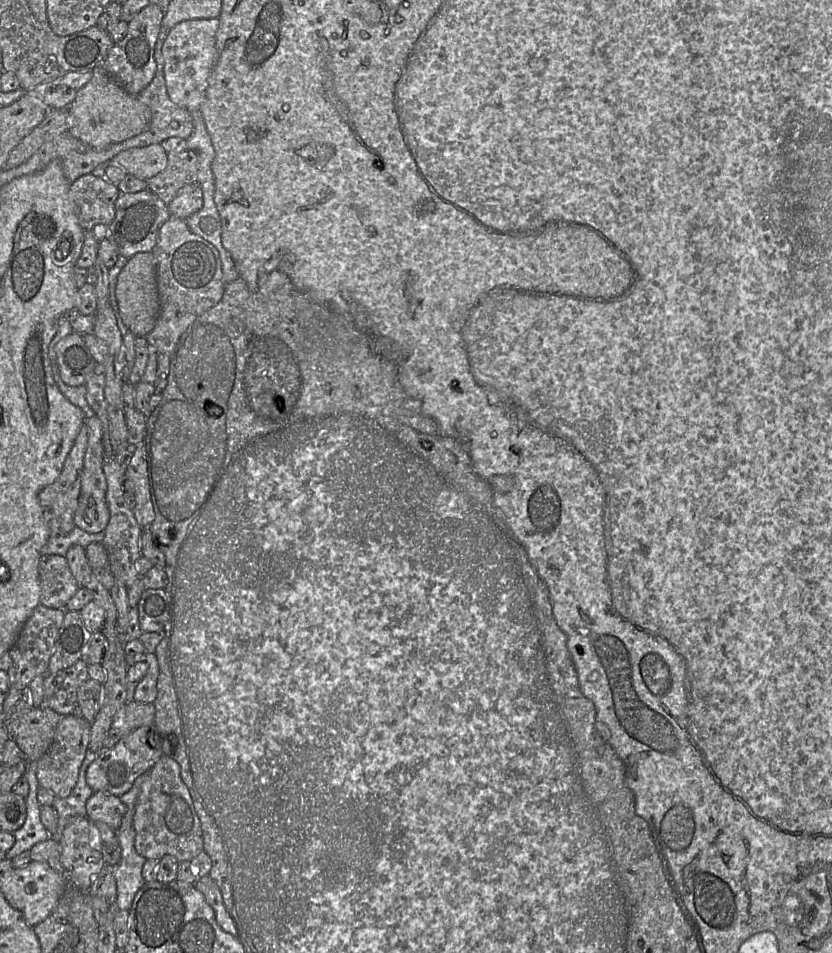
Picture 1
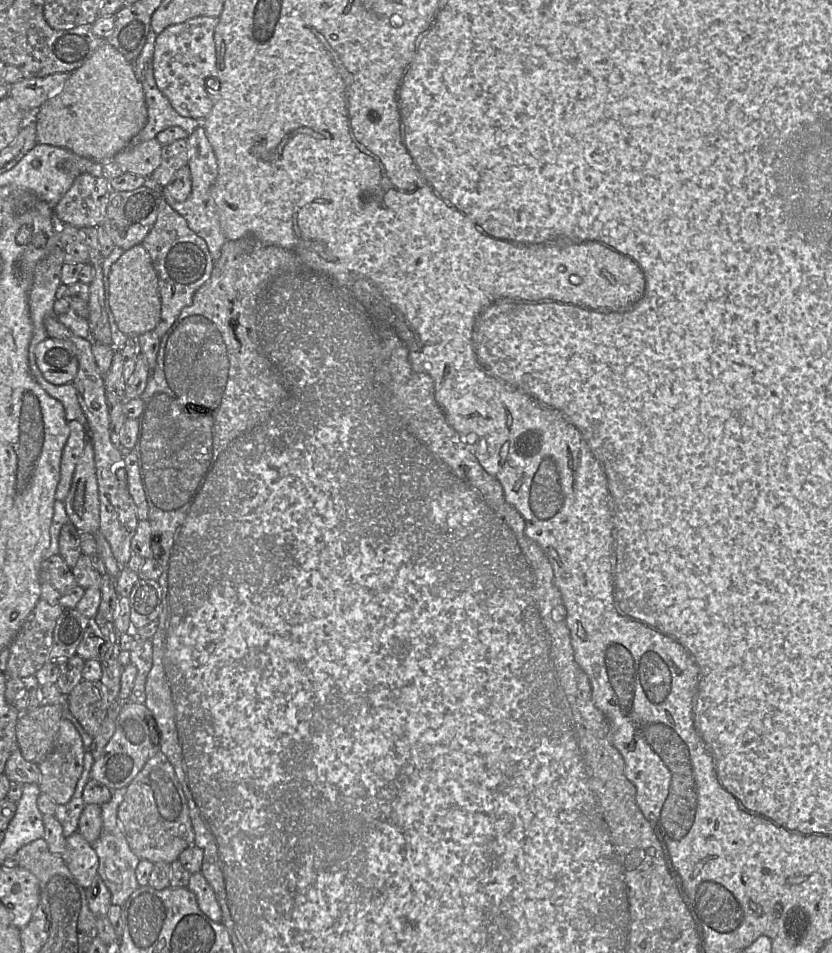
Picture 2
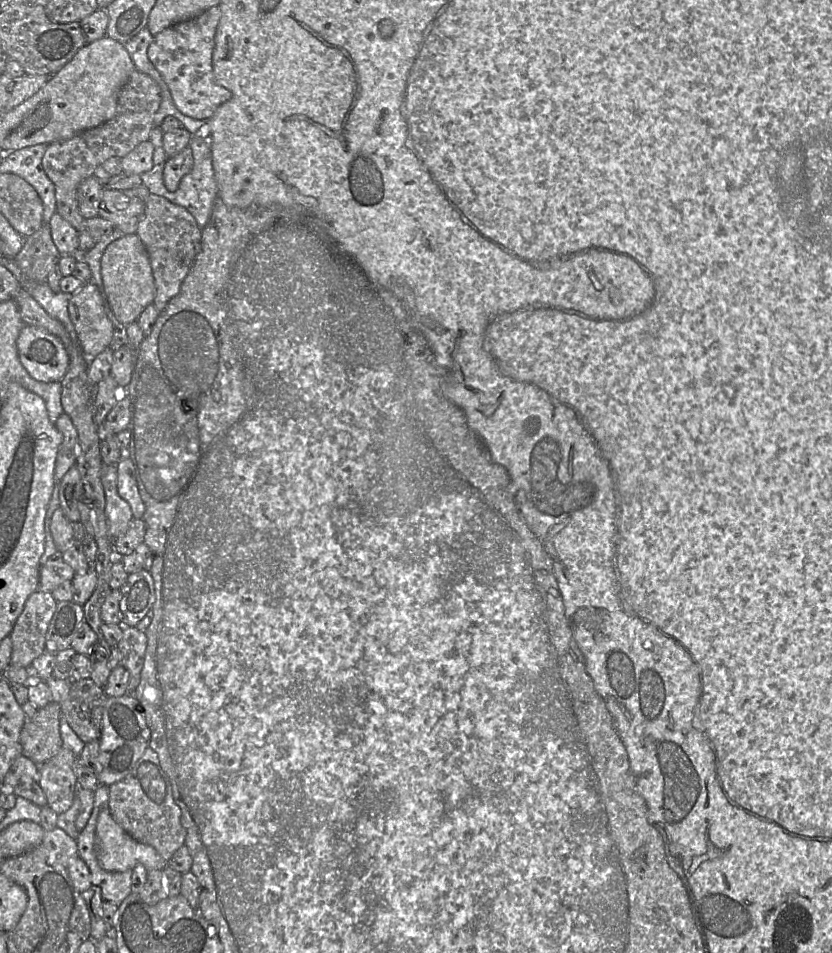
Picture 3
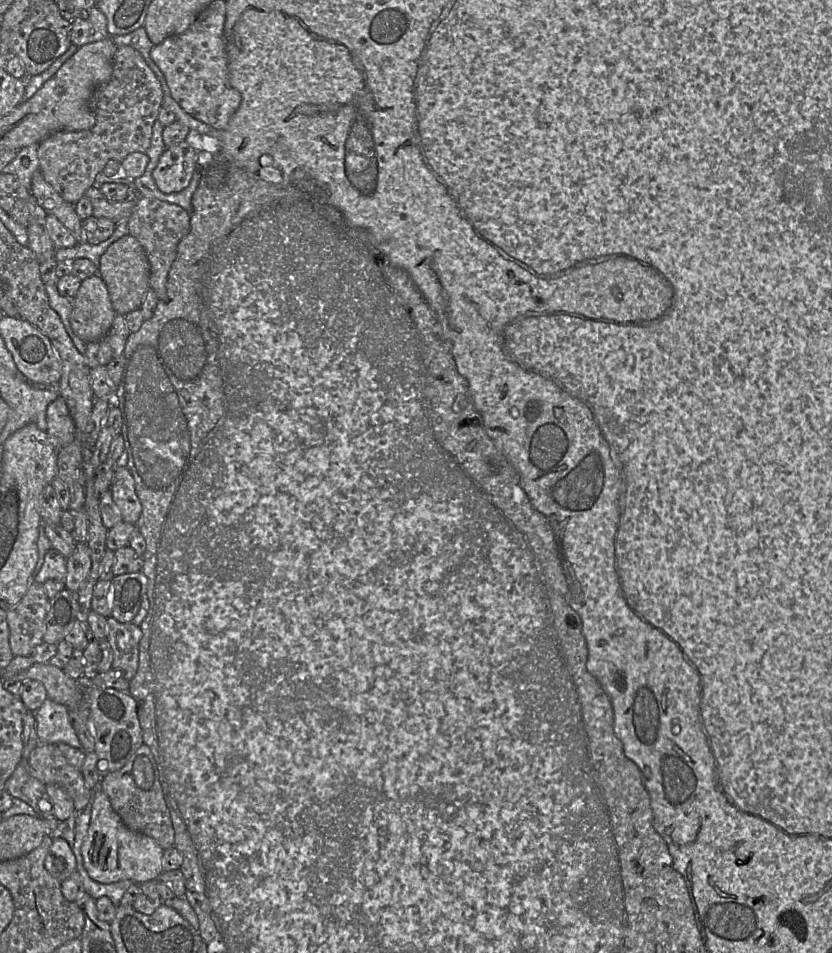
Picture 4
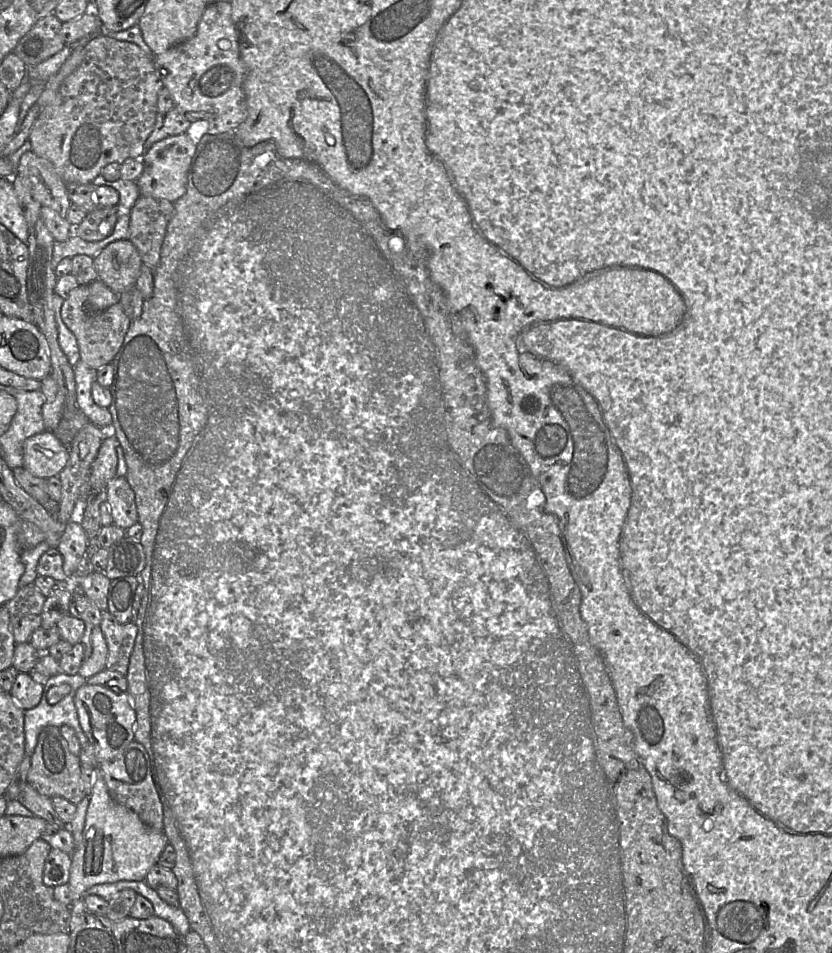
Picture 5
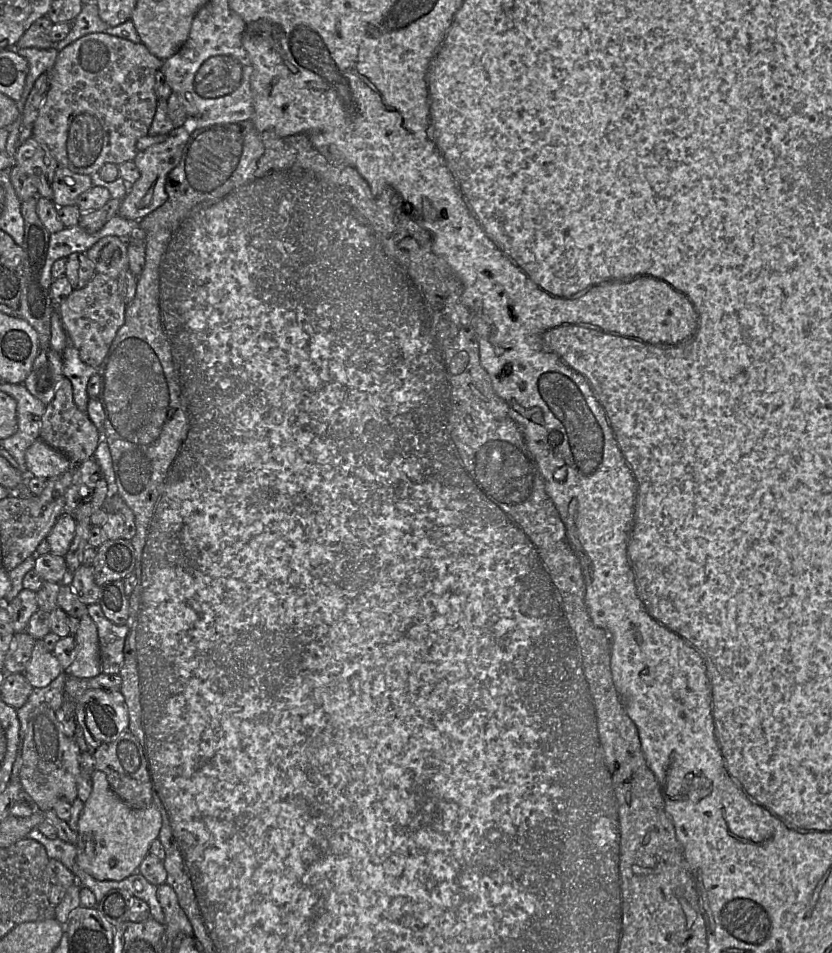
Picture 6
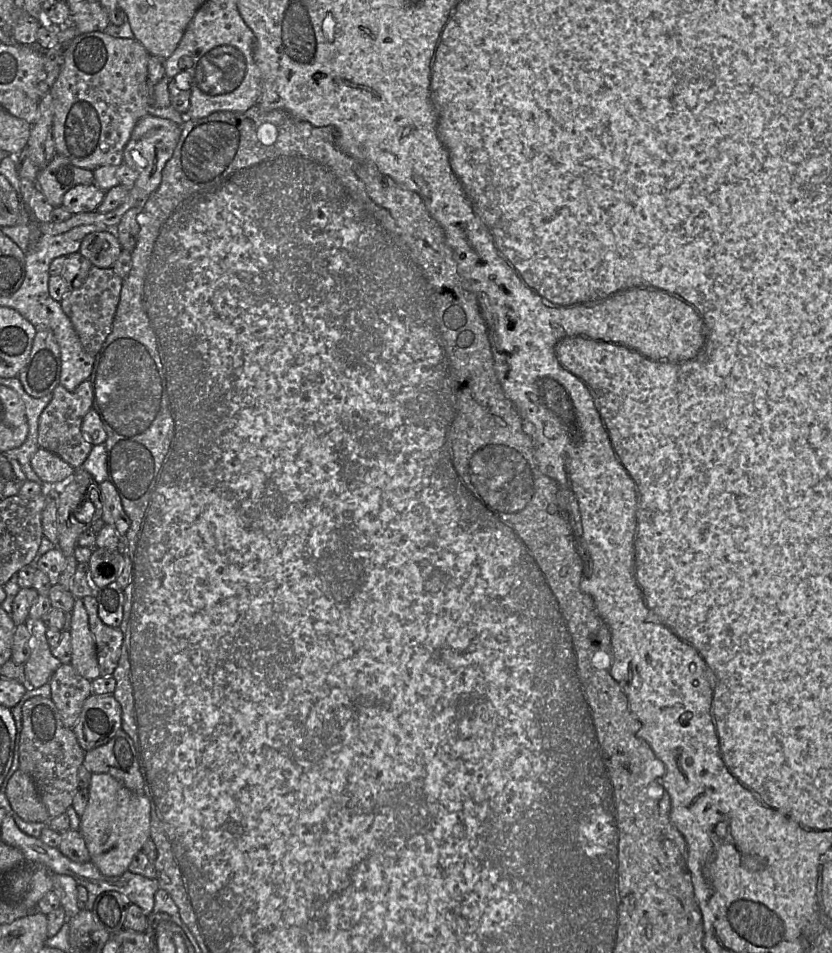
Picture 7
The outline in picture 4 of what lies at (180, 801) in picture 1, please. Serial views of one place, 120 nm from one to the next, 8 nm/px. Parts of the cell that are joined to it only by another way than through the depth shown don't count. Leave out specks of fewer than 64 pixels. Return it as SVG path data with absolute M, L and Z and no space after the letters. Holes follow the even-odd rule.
M142 744L122 768L101 778L101 787L130 830L151 837L164 851L174 847L174 829L165 801L163 778L147 745Z

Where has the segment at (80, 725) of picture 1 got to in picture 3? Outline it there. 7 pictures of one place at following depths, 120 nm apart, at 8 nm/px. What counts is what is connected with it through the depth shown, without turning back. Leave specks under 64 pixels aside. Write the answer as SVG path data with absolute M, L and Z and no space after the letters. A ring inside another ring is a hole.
M67 748L40 765L40 784L47 799L47 805L58 815L67 811L75 797L78 782L73 771L77 756Z

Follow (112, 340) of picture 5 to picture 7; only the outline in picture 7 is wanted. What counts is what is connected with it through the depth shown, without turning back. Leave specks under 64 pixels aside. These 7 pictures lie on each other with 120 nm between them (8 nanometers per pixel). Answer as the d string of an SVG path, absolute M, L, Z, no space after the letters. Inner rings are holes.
M92 266L83 285L72 289L59 302L63 312L70 319L83 349L93 357L100 351L112 331L113 320L120 299L122 280L112 268Z

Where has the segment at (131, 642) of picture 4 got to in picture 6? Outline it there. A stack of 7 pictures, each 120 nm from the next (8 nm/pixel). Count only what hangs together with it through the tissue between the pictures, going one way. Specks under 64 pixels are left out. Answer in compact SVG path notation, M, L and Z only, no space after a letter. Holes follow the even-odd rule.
M98 603L87 605L87 612L97 627L102 673L119 674L129 627L117 626L108 620Z

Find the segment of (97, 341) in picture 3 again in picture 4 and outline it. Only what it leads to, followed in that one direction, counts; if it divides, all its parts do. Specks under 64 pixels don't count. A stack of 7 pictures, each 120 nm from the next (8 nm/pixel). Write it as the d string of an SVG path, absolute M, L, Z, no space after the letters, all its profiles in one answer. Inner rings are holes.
M100 275L81 282L72 299L70 324L74 333L86 344L99 341L112 326L116 312Z

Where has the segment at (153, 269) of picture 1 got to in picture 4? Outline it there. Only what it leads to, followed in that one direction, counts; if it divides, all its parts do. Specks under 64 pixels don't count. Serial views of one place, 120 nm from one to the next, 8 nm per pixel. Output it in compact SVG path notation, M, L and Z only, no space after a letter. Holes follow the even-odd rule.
M130 234L124 235L103 253L100 258L99 275L108 289L115 312L125 316L131 311L141 309L150 287L150 264L140 242Z

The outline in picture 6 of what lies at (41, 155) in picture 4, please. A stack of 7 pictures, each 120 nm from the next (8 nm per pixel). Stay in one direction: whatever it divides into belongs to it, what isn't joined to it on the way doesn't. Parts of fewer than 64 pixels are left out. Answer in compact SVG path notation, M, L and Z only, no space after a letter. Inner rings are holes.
M106 33L81 37L58 53L32 136L48 147L59 165L78 174L91 176L106 163L120 165L133 161L137 155L136 143L148 135L156 113L155 76L162 65L163 60L154 56L143 43L133 43Z

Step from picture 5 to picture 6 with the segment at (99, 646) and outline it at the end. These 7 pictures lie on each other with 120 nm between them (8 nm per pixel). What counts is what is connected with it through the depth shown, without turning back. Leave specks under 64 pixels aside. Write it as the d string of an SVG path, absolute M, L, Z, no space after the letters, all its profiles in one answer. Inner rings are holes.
M88 614L79 619L74 638L76 656L66 675L89 680L102 673L97 627Z

